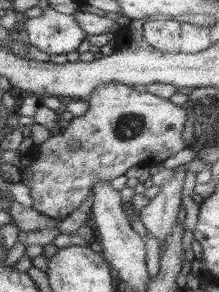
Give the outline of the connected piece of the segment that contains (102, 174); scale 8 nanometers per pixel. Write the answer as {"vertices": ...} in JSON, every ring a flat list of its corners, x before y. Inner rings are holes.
{"vertices":[[109,83,97,87,85,97,85,103,87,111,81,117,73,117,59,133,51,133,45,143,25,151,25,159,29,161,29,171,25,173,31,185,33,209,55,221,69,217,91,195,95,183,125,175,133,165,159,165,187,147,183,141,187,111,161,97],[73,141,81,143,79,149,73,147]]}

